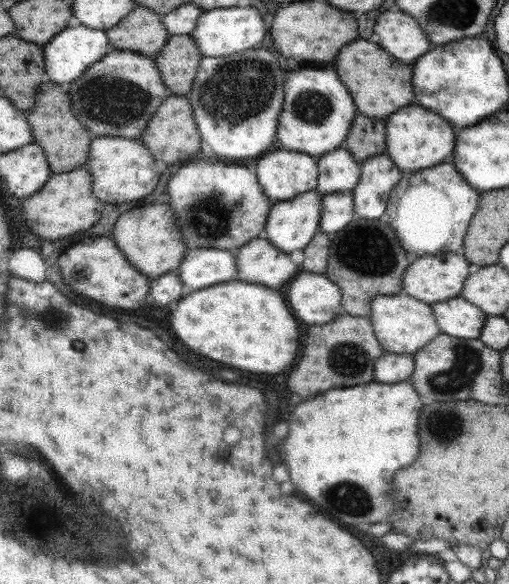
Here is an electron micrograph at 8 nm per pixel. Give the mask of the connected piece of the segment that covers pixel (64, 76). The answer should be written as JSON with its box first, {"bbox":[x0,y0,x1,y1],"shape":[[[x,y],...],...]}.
{"bbox":[41,22,108,85],"shape":[[[72,22],[41,46],[45,77],[57,85],[75,80],[84,68],[107,54],[107,44],[108,40],[103,30],[87,28]]]}

